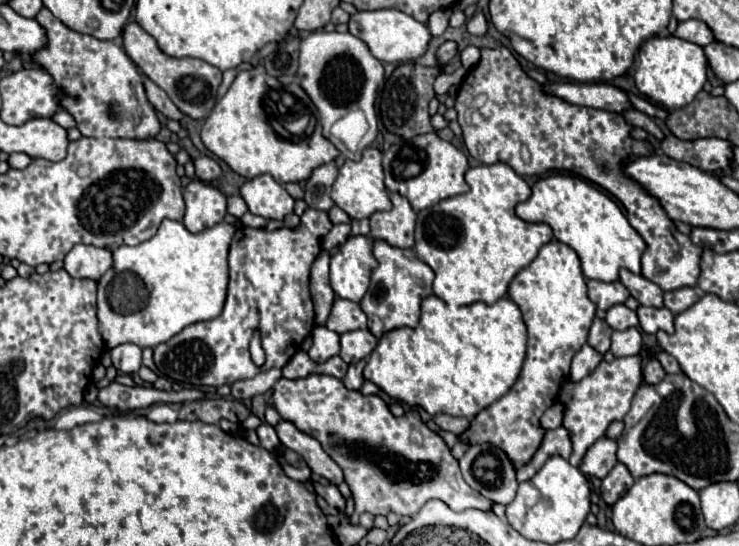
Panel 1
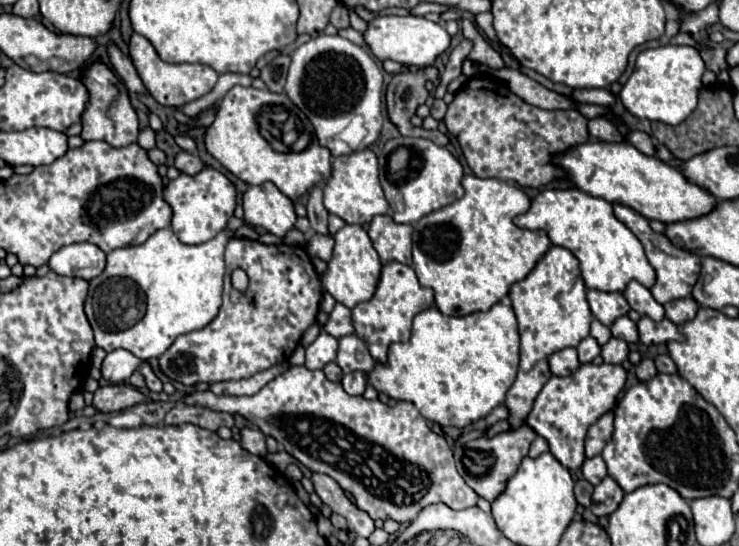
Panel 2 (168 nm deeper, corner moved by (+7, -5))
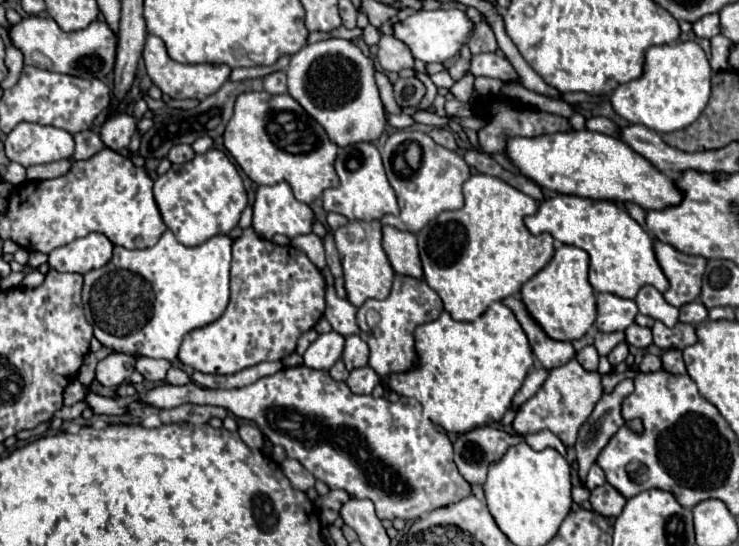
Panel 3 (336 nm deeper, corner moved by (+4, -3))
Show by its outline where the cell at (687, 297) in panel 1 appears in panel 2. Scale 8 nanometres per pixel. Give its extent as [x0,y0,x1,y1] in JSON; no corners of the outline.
[664,297,698,325]

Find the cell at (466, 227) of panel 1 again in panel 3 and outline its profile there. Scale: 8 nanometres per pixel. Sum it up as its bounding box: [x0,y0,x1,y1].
[417,173,555,321]

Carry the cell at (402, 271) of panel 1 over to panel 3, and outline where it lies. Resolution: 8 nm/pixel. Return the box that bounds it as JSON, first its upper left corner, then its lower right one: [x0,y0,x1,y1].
[357,275,443,379]

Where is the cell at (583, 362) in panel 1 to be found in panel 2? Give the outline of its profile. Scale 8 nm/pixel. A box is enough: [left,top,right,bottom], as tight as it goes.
[550,347,580,375]

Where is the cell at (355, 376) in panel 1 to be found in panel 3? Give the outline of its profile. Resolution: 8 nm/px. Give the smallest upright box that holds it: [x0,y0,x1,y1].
[347,367,381,393]

